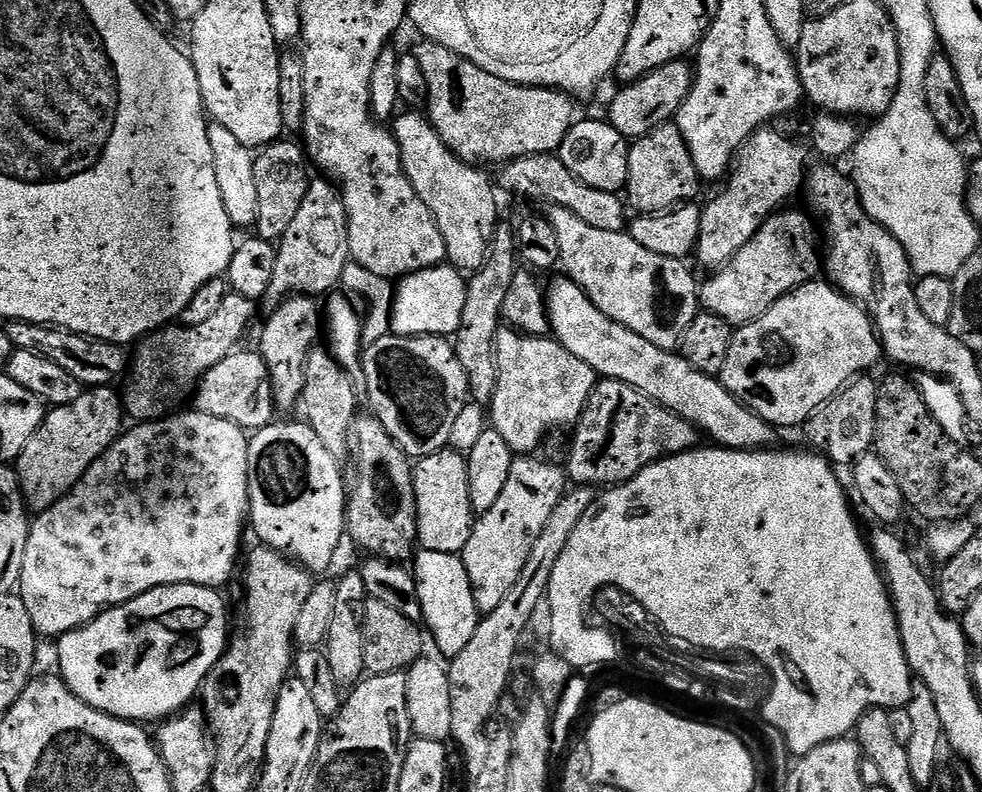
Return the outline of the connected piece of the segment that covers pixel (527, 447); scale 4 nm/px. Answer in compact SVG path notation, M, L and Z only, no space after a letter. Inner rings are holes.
M507 326L501 327L496 336L496 365L498 386L490 405L490 428L506 438L506 446L510 446L513 454L535 453L536 444L542 443L551 432L559 428L571 429L579 424L598 383L596 371L586 366L582 358L574 358L574 354L570 354L570 350L566 350L555 338L523 336L515 328Z

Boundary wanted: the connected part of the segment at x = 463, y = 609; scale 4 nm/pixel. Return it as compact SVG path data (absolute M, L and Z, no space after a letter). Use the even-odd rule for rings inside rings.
M419 549L413 557L412 573L419 587L424 624L437 648L451 658L462 652L474 636L480 613L463 559L457 553Z

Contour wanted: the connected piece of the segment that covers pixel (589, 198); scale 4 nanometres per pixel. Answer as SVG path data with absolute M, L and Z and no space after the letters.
M559 155L524 156L521 160L512 160L511 163L503 165L499 172L501 189L504 187L506 191L513 192L516 196L525 196L528 200L541 200L544 206L570 210L570 214L578 214L578 218L582 218L582 222L596 227L597 230L625 231L625 201L615 192L594 190L590 186L586 186L586 182L582 182L574 174L570 174L570 170L566 170Z

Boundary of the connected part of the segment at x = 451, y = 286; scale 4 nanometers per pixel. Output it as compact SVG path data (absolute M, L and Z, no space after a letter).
M447 262L403 277L394 288L392 332L398 336L455 337L462 322L462 306L466 306L467 289L460 269Z

